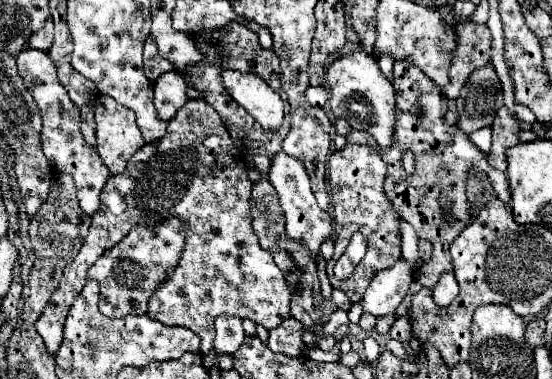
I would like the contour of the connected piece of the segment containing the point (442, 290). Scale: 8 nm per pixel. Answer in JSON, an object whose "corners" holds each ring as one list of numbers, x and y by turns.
{"corners":[[448,272,448,274,440,276,440,280,432,292,434,292,434,302,438,306,450,306,454,302,454,298,458,296,458,282,456,282,454,274]]}

